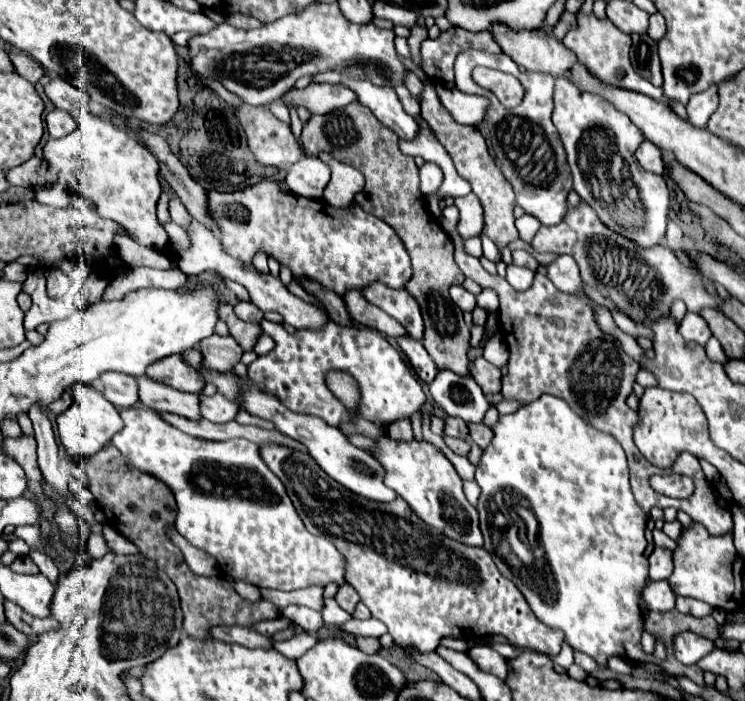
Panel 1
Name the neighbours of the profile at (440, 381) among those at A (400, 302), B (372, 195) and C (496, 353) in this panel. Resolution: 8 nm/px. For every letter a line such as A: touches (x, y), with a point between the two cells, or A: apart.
A: apart
B: touches (454, 372)
C: apart

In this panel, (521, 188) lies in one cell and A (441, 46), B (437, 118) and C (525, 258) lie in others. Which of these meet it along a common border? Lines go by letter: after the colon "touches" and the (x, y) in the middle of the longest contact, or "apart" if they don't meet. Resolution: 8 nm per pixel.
A: touches (474, 49)
B: touches (496, 164)
C: apart

